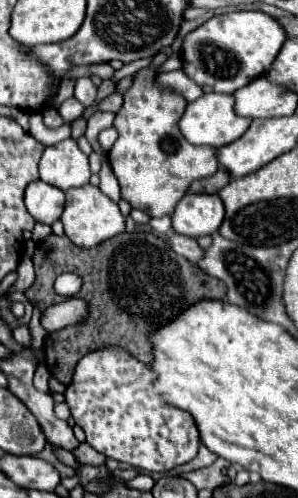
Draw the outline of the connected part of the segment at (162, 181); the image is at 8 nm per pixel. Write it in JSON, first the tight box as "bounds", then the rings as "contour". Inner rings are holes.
{"bounds":[109,53,219,217],"contour":[[[159,53],[151,65],[133,75],[131,87],[123,95],[123,107],[115,117],[113,127],[119,137],[109,151],[109,163],[119,179],[121,197],[127,199],[135,209],[147,211],[149,217],[163,217],[173,213],[177,201],[187,193],[195,179],[211,177],[219,169],[215,147],[191,145],[179,131],[179,119],[185,113],[187,101],[175,91],[167,91],[157,83],[157,67],[165,61]],[[163,141],[173,141],[163,149]]]}

